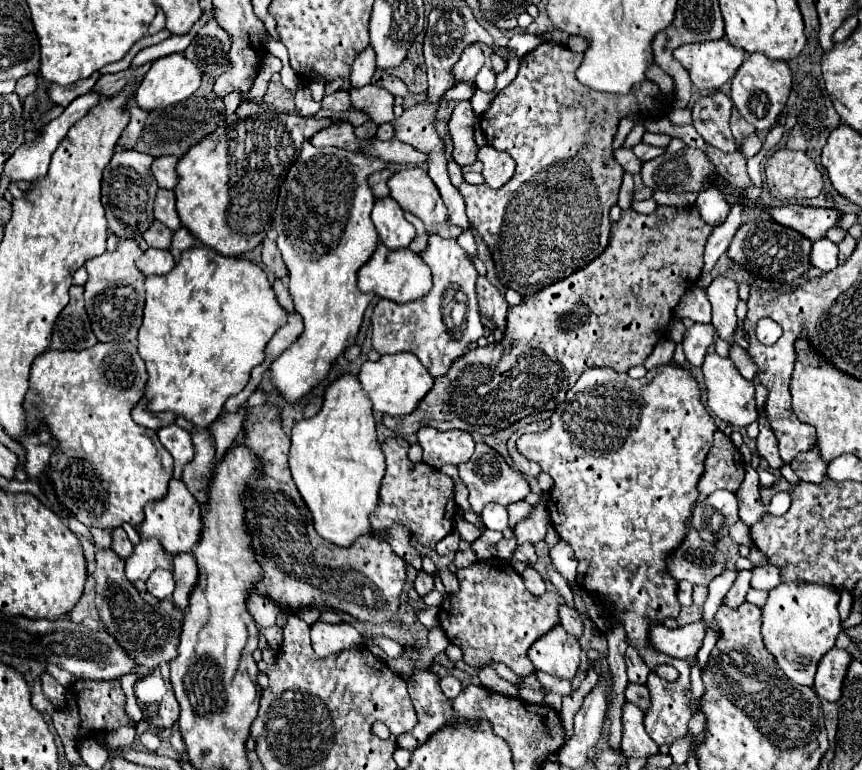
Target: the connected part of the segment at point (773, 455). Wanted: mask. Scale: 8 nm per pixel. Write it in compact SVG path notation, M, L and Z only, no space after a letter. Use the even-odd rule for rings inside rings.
M760 411L760 417L758 417L758 427L760 427L760 435L756 437L756 449L758 453L768 461L768 465L772 469L782 469L784 461L780 459L778 455L778 445L776 445L776 437L768 425L768 419L766 419L766 413Z

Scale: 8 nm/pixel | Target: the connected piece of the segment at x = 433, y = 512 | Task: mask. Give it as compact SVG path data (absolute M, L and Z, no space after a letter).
M398 435L382 443L386 455L386 475L380 483L380 499L376 511L370 515L370 525L374 531L388 529L392 523L406 525L424 547L434 547L444 539L454 527L454 483L450 477L432 469L426 463L412 463L408 459L408 441Z

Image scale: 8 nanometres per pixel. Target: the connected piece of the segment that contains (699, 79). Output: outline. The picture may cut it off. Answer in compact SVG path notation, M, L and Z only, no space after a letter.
M726 39L684 45L674 51L674 59L688 71L698 89L720 89L730 81L744 63L744 51L730 45Z

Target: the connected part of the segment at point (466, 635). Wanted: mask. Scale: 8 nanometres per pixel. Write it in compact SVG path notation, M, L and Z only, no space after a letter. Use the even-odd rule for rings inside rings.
M476 561L466 569L458 569L456 577L460 581L460 589L454 595L446 595L444 601L440 603L438 625L444 631L444 635L448 637L448 641L462 649L464 663L470 667L476 667L476 669L482 669L490 663L504 663L506 667L510 667L520 677L534 673L534 665L526 655L528 645L532 645L532 641L536 641L536 637L540 637L540 633L546 633L548 629L552 629L552 625L558 623L556 605L564 599L556 593L550 593L550 591L546 591L542 597L532 595L524 587L522 577L514 571L514 567L510 563Z

